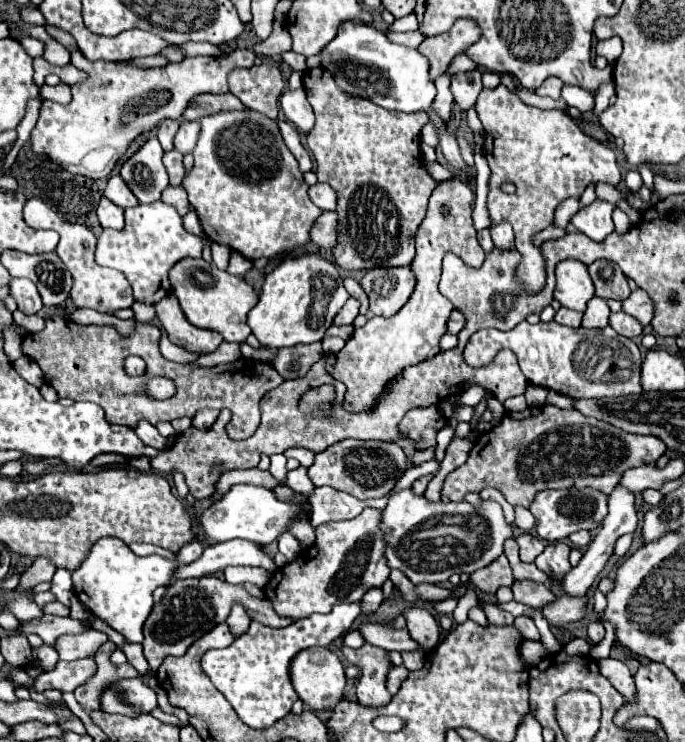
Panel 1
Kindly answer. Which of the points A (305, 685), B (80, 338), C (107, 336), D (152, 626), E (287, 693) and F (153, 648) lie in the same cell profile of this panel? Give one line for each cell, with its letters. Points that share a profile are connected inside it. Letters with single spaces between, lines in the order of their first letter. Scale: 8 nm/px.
A
B C
D F
E

